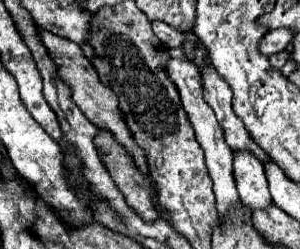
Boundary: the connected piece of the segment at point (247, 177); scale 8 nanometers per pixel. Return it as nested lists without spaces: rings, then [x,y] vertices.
[[[235,153],[233,175],[237,181],[239,197],[249,211],[269,209],[273,205],[267,177],[265,177],[265,171],[259,159],[255,159],[251,153]]]

